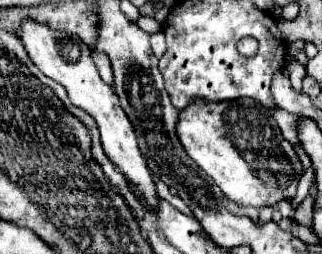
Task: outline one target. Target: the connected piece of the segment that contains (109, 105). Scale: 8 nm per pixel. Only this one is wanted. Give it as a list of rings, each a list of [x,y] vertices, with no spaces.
[[[25,18],[25,20],[19,24],[19,34],[17,34],[17,36],[19,36],[19,40],[23,42],[23,46],[25,46],[27,54],[29,54],[29,58],[35,62],[35,66],[39,66],[39,70],[41,70],[45,76],[49,76],[51,80],[55,80],[55,82],[59,82],[61,86],[65,86],[65,90],[67,90],[67,94],[69,94],[69,100],[71,100],[75,106],[87,110],[87,112],[95,118],[95,122],[97,122],[97,126],[99,126],[99,132],[101,132],[101,144],[103,144],[105,154],[117,164],[117,168],[123,172],[123,176],[129,180],[129,184],[135,188],[135,192],[137,192],[139,196],[143,196],[145,204],[147,204],[147,206],[155,206],[157,200],[159,200],[159,196],[157,196],[157,190],[155,190],[155,182],[153,182],[153,178],[151,178],[151,174],[149,174],[147,160],[143,158],[143,154],[141,154],[141,150],[139,150],[139,146],[137,146],[135,130],[133,130],[133,126],[131,126],[127,114],[123,114],[123,108],[119,106],[119,98],[115,98],[115,90],[109,88],[109,86],[101,80],[101,76],[99,76],[99,72],[97,72],[97,68],[95,68],[95,64],[93,64],[93,60],[91,60],[91,50],[89,50],[89,46],[87,46],[85,42],[79,42],[79,38],[71,38],[71,36],[65,34],[65,32],[51,30],[47,24],[35,22],[33,18]]]

